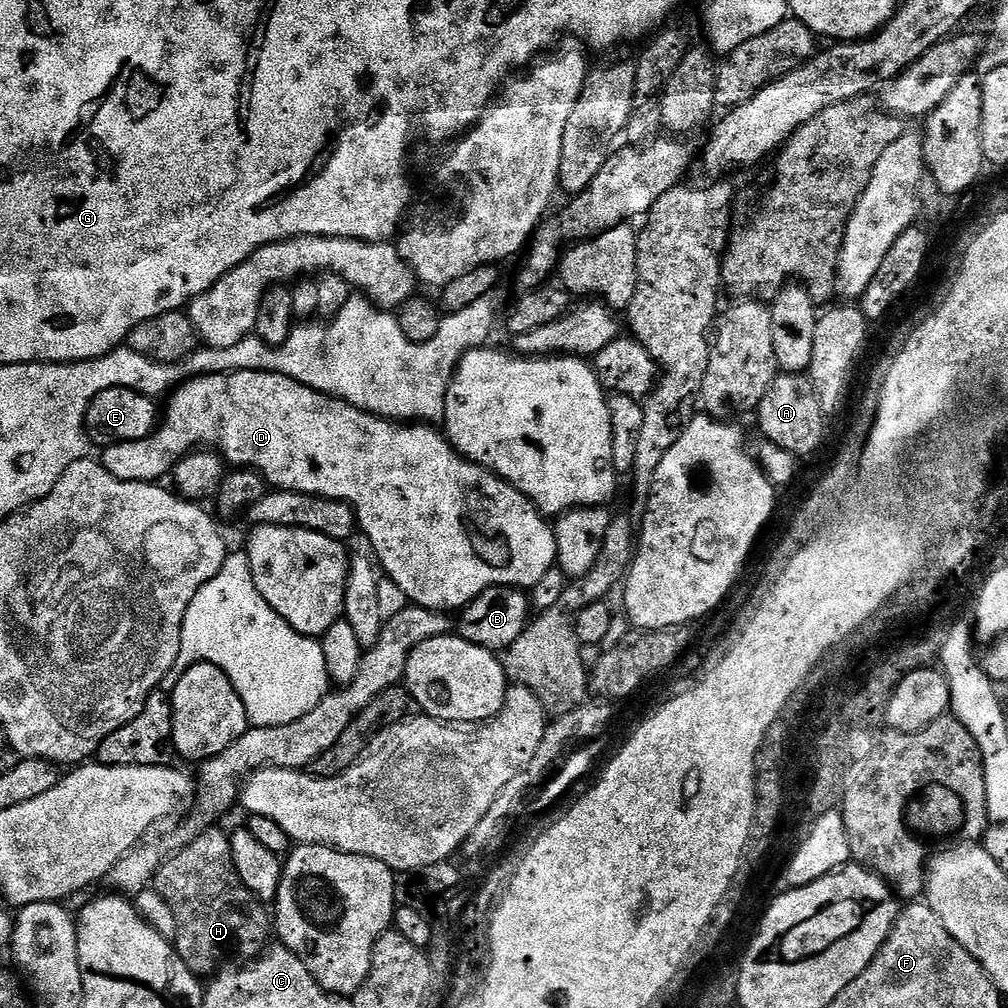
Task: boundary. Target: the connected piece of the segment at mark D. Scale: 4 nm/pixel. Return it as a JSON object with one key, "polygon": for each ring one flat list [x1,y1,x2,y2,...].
{"polygon":[[223,372,217,376,193,376,191,380,185,380,167,397,168,409,163,409,162,419,156,425,156,431,151,432,146,438,134,442,122,442,121,444,109,444,103,449,102,463,114,478,122,482,142,482,154,484,164,479,176,467,176,463,183,456,200,449,215,450,224,457,229,465,236,468,250,468,253,472,260,473,273,489,281,492,305,492,321,496,327,500,341,500,346,502,356,511,356,522,361,533,372,539,372,552,375,563,382,569,383,575,401,588,408,595,413,605,430,608,433,610,463,610,469,602,478,598,488,588,503,586,506,588,523,588,531,590,546,574,546,570,557,567,556,563,556,534,553,525,549,523,543,512,539,512,526,494,522,494,514,486,510,486,501,476,496,476,489,468,475,464,472,460,461,456,448,442,448,437,443,431,429,426,424,422,397,422,384,420,381,416,371,416,369,412,363,412,361,408,350,406,346,401,337,396,327,396,325,392,314,390,302,382,292,380,282,374,273,372]]}

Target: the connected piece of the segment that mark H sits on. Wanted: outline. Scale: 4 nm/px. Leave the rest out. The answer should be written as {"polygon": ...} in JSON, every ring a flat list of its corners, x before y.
{"polygon":[[209,827,186,847,173,851,156,871,154,881,154,891,174,910,176,953,197,974,211,973,227,956,237,956,240,962,255,960,269,947,269,909,238,878,229,833,218,829]]}

